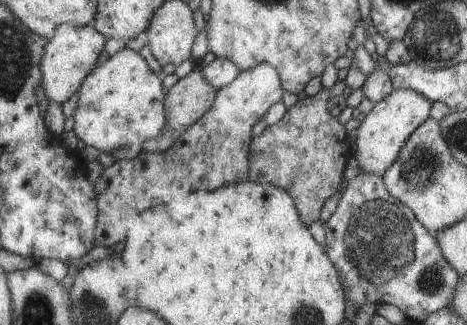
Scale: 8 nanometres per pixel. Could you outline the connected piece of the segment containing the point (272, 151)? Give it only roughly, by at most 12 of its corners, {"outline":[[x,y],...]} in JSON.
{"outline":[[344,80],[297,100],[250,144],[247,180],[318,218],[350,158],[326,108]]}

